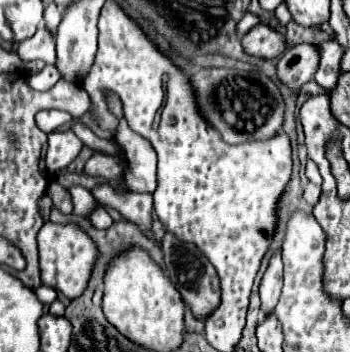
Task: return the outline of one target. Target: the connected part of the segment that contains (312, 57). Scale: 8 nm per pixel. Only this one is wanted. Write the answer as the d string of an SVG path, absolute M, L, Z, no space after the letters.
M299 44L289 48L281 56L277 64L277 76L293 90L299 90L303 82L311 80L317 68L319 68L319 48L315 44Z

